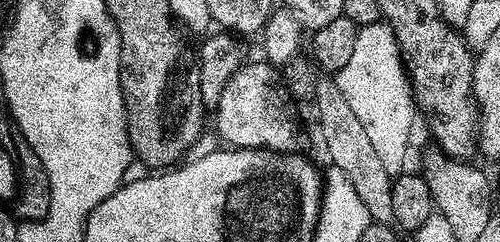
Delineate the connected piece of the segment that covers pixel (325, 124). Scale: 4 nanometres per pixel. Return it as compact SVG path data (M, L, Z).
M322 79L317 82L314 88L312 106L314 105L315 111L318 112L318 129L322 132L322 141L326 144L327 155L330 156L329 164L340 167L340 171L346 173L346 178L350 180L352 187L356 187L356 195L360 195L364 207L368 207L371 222L379 225L390 225L394 220L392 215L392 191L390 190L392 174L384 171L384 163L380 163L380 158L376 156L376 150L372 147L372 139L368 139L368 131L364 131L360 119L356 119L352 107L348 107L348 99L344 99L337 80L326 80L330 81L323 81Z

